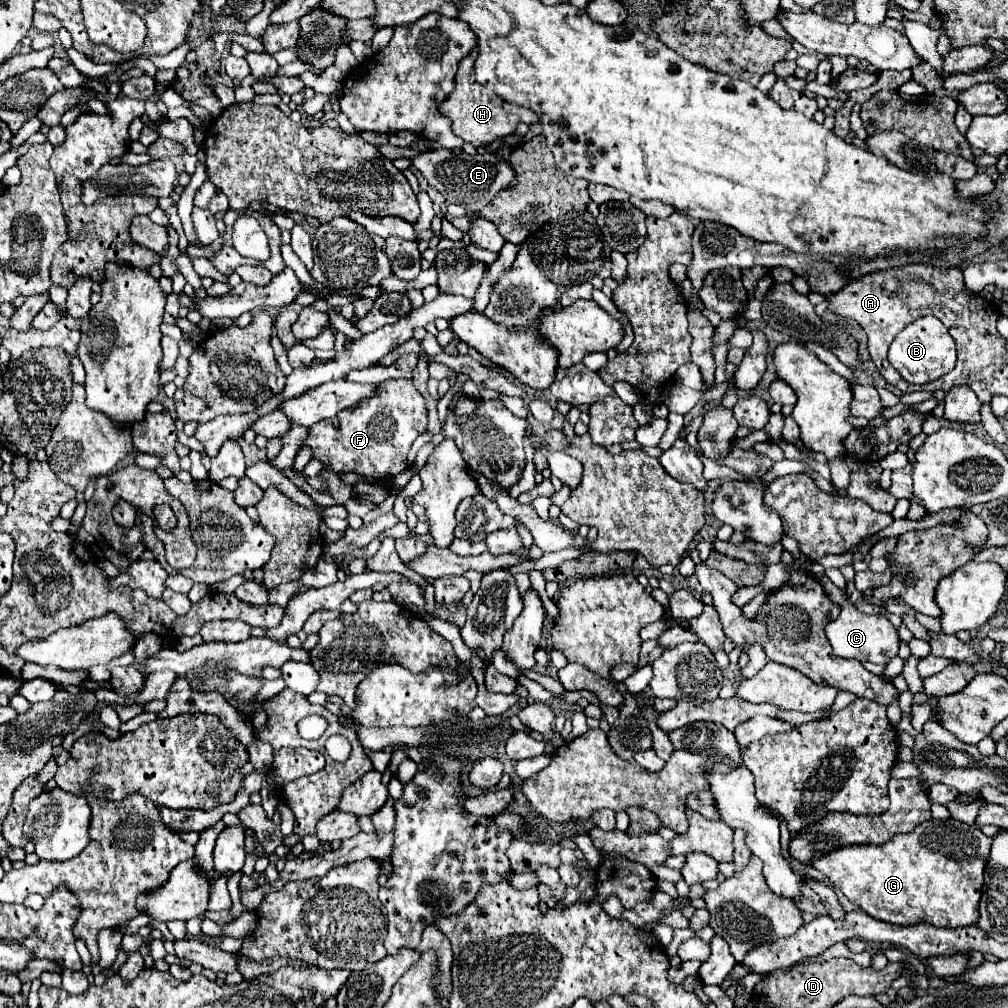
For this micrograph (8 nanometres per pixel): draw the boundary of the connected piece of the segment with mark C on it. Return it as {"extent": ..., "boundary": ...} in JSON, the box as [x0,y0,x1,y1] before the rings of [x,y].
{"extent":[826,603,898,665],"boundary":[[[846,603],[840,607],[838,619],[830,621],[826,627],[826,637],[838,657],[856,659],[856,661],[870,661],[886,665],[894,655],[898,655],[898,633],[886,617],[866,615],[858,611],[854,605]]]}

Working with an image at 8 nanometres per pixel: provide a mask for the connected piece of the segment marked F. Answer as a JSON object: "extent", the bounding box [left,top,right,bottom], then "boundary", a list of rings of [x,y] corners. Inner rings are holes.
{"extent":[306,379,426,503],"boundary":[[[388,379],[380,395],[356,405],[356,409],[344,409],[336,421],[320,421],[310,427],[310,437],[306,445],[312,447],[314,457],[326,465],[326,473],[320,475],[328,483],[326,493],[330,493],[338,503],[352,497],[354,485],[340,481],[344,473],[356,471],[362,477],[392,477],[406,469],[406,455],[412,441],[426,431],[426,405],[422,395],[416,391],[410,379]]]}

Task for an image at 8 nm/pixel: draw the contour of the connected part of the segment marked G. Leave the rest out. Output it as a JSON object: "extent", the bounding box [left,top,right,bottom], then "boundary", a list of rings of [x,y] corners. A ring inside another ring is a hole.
{"extent":[812,819,992,927],"boundary":[[[930,819],[916,827],[912,833],[896,835],[884,845],[850,845],[812,861],[830,883],[840,889],[852,903],[874,919],[882,919],[894,925],[930,923],[936,927],[966,927],[978,921],[978,901],[982,895],[984,861],[988,859],[992,837],[986,837],[980,829],[970,827],[956,819]]]}

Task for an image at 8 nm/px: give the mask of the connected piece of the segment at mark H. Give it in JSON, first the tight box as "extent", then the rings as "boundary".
{"extent":[440,49,538,149],"boundary":[[[476,49],[460,61],[460,67],[456,73],[456,87],[448,95],[448,99],[440,105],[440,113],[452,121],[452,131],[458,137],[462,137],[466,143],[472,143],[478,149],[482,145],[490,145],[498,137],[506,137],[508,133],[514,133],[514,129],[520,121],[530,125],[530,123],[536,123],[538,117],[536,117],[536,113],[532,113],[532,109],[506,103],[496,93],[492,93],[492,91],[484,89],[480,83],[476,83],[474,73],[472,73],[474,61],[476,61]]]}

